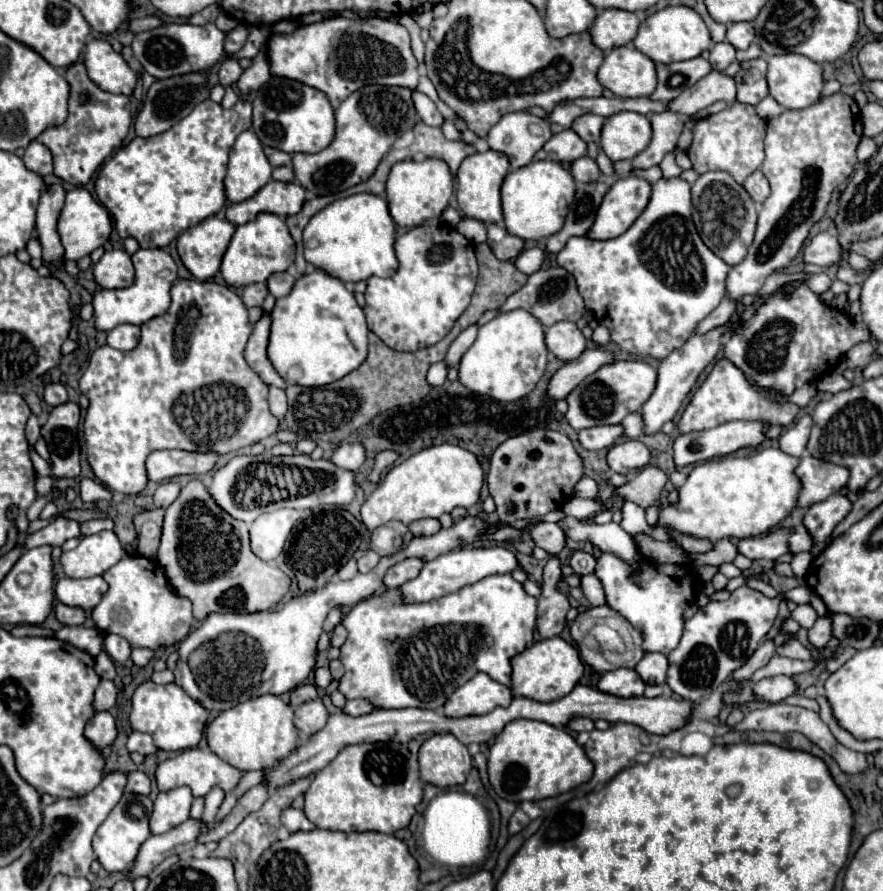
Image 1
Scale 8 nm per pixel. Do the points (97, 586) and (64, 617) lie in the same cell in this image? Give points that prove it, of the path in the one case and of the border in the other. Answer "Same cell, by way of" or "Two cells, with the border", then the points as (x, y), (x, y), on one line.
Two cells, with the border (55, 602), (67, 604), (67, 606), (83, 608), (83, 610), (89, 612)

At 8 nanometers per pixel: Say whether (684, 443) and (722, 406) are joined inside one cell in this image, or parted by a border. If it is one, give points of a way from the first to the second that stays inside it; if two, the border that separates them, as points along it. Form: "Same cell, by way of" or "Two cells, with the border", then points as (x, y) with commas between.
Two cells, with the border (677, 433), (688, 434), (689, 432), (716, 428), (721, 424), (726, 424), (734, 421), (758, 421), (760, 423), (768, 424), (768, 427)

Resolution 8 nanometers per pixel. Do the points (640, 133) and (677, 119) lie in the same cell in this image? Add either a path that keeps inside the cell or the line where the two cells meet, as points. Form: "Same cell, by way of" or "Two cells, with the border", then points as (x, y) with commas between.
Two cells, with the border (631, 161), (651, 143), (652, 126), (650, 116)

